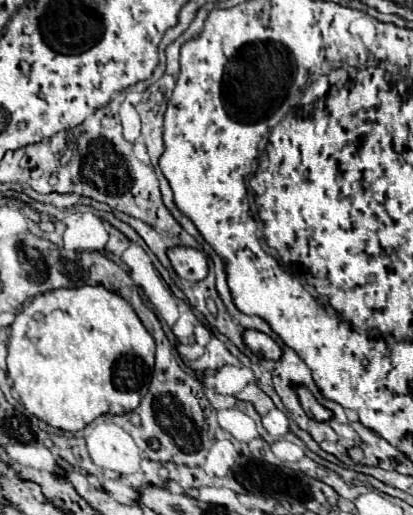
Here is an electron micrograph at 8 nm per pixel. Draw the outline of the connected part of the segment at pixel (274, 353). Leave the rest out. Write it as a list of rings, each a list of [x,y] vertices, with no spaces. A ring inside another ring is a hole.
[[[245,330],[243,332],[243,342],[245,346],[259,358],[269,358],[269,360],[279,360],[281,356],[281,348],[277,346],[277,342],[257,330]]]

